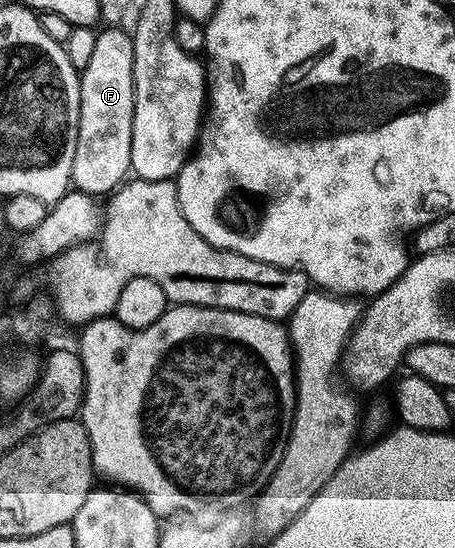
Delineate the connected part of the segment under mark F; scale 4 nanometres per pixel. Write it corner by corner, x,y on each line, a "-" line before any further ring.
124,27
101,28
96,34
90,63
80,73
78,143
74,147
72,168
72,185
79,192
108,195
129,176
134,113
134,43
131,32

